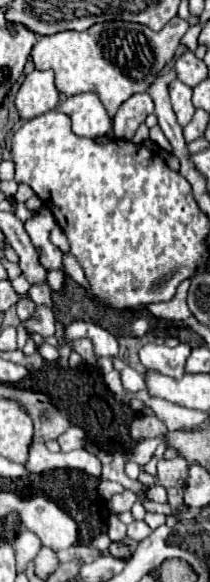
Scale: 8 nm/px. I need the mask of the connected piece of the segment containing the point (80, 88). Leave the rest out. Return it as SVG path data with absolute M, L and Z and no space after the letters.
M173 17L161 31L129 21L105 21L95 23L81 33L61 31L49 37L39 37L33 45L31 57L37 69L55 71L55 87L63 95L95 93L113 117L123 101L135 93L145 93L151 87L161 69L173 59L179 39L185 35L187 27L189 23L181 17Z

